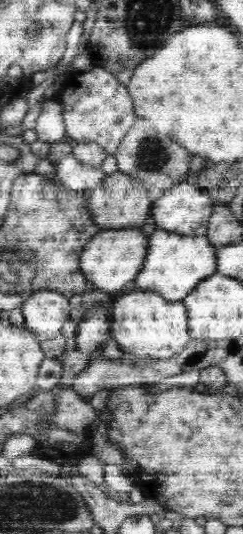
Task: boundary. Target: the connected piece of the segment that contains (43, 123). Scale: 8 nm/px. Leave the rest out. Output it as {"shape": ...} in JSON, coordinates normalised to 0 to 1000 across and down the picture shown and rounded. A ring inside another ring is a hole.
{"shape":[[[206,184],[181,189],[169,210],[152,217],[144,247],[160,262],[198,266],[206,273],[222,270],[218,266],[243,266],[276,258],[251,193]]]}

